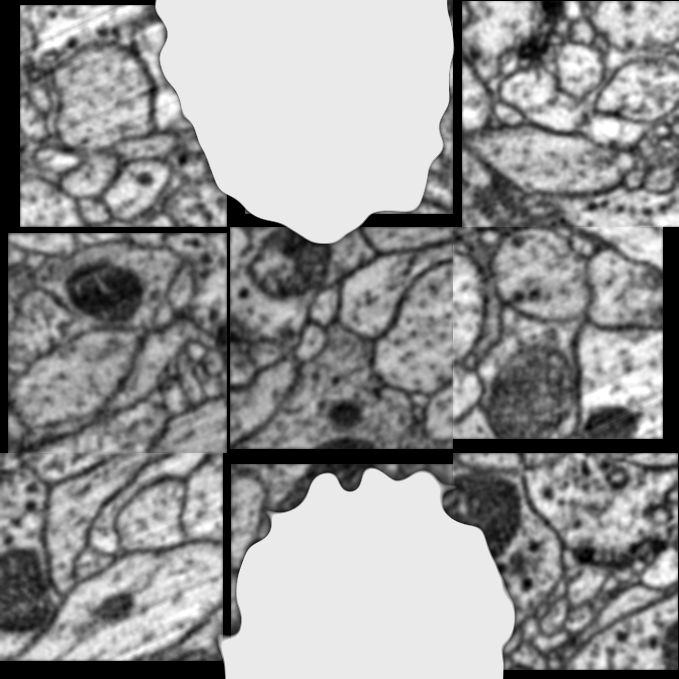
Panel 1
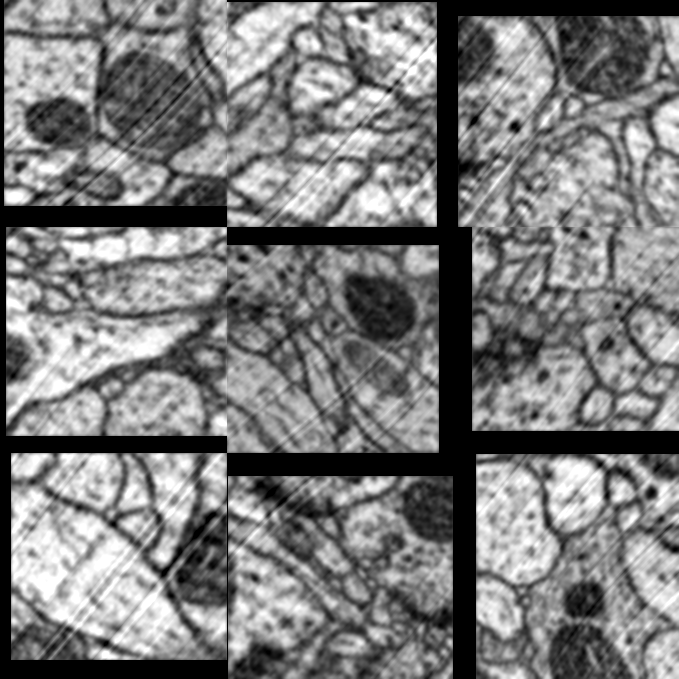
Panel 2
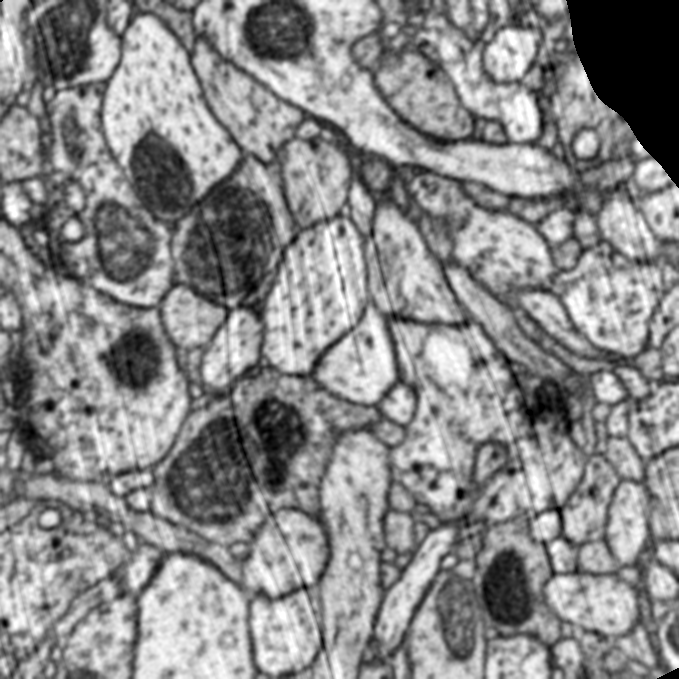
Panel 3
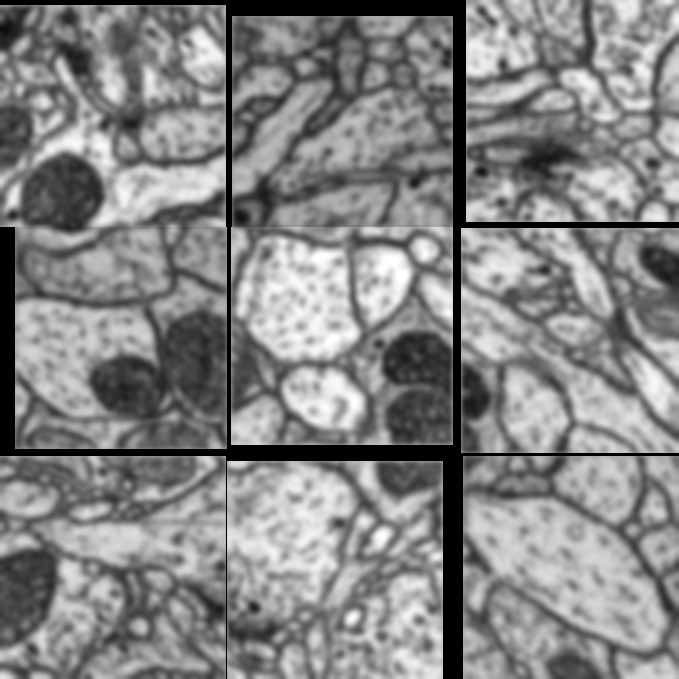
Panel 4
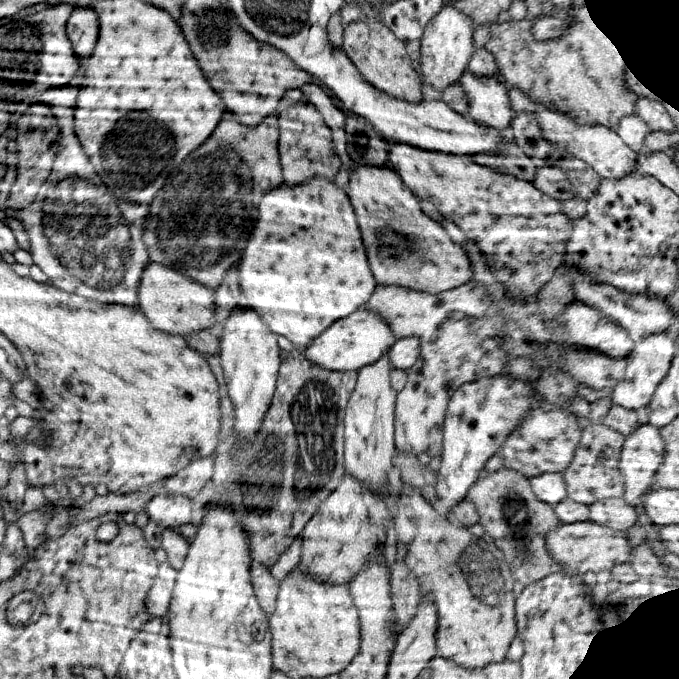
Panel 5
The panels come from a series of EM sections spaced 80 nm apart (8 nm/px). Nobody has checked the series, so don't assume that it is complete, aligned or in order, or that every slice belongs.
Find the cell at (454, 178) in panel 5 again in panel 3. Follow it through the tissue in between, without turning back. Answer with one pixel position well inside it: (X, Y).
(501, 250)

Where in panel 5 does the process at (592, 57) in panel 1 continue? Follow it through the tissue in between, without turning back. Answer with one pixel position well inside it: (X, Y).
(444, 45)

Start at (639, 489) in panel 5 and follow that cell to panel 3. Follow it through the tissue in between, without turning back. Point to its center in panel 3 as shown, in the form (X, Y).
(628, 514)

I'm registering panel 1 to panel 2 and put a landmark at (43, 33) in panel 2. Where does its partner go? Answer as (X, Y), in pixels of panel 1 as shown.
(645, 325)

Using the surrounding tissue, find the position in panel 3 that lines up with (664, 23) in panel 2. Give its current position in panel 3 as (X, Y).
(268, 524)

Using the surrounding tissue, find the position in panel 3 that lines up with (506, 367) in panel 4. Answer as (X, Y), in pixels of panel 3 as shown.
(327, 504)

